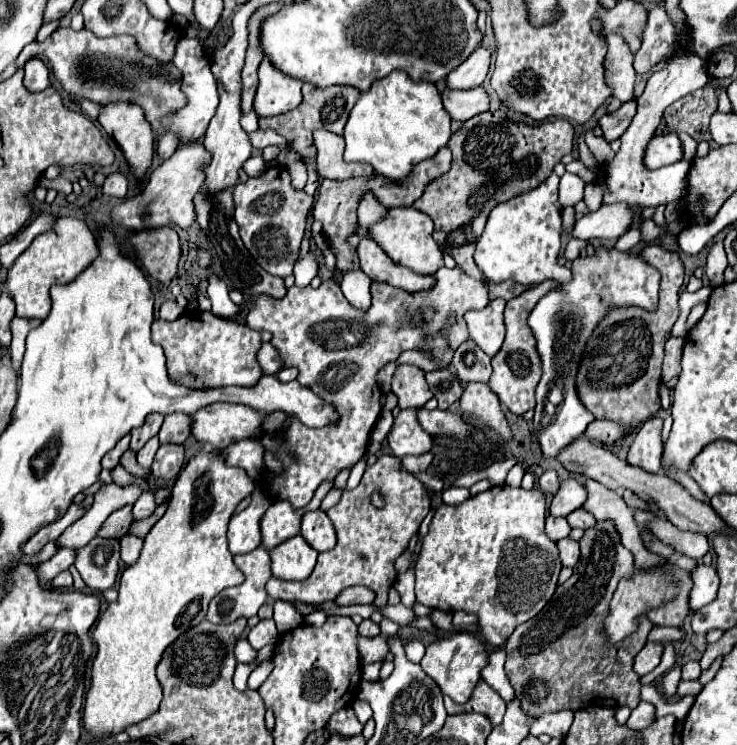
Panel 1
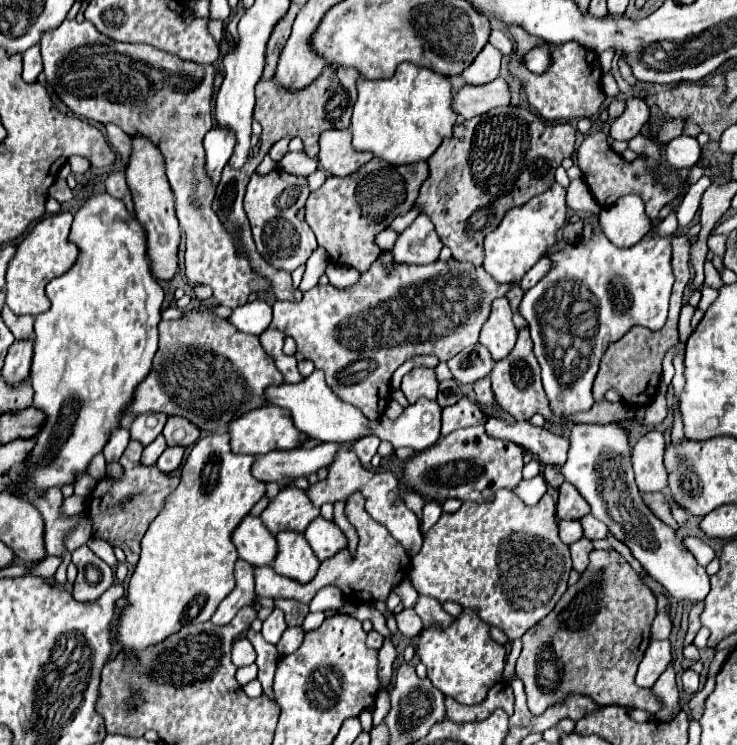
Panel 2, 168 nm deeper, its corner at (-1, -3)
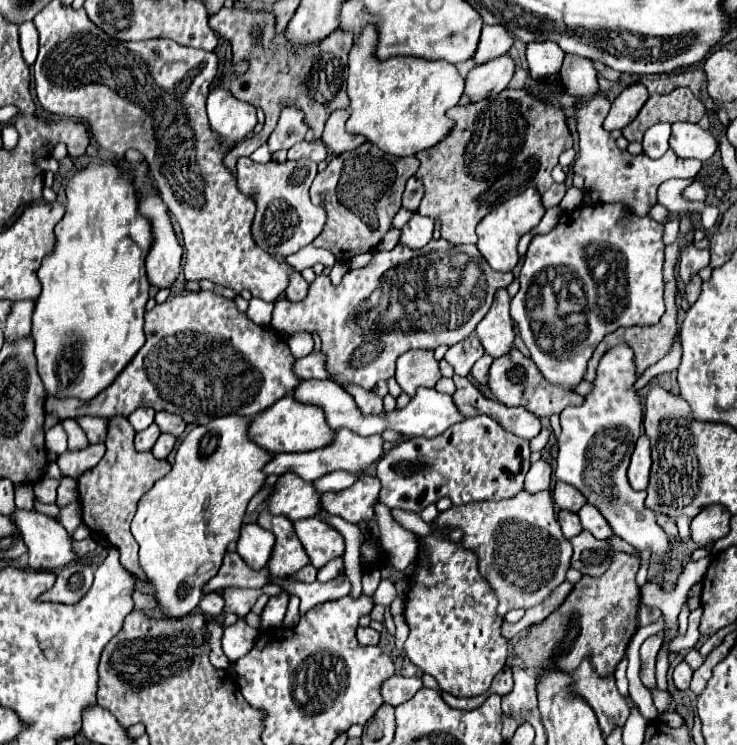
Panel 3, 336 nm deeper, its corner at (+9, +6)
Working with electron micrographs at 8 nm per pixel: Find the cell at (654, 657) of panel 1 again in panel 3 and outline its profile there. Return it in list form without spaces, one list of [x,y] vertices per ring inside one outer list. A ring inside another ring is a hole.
[[[654,634],[648,636],[644,640],[644,644],[640,646],[640,678],[642,684],[646,688],[654,688],[656,686],[656,678],[654,678],[654,662],[656,662],[656,654],[662,646],[662,636]]]

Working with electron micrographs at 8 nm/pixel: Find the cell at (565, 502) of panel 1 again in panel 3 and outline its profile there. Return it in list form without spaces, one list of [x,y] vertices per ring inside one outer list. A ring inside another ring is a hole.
[[[556,482],[552,496],[554,496],[554,502],[560,510],[578,512],[586,504],[586,498],[582,496],[582,492],[578,492],[574,486],[564,484],[564,482]]]

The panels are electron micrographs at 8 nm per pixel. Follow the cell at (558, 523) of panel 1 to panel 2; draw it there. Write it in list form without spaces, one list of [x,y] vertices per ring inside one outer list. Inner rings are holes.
[[[564,519],[560,521],[560,539],[566,543],[566,545],[572,545],[576,543],[580,537],[582,537],[582,525],[580,521],[570,521],[570,519]]]

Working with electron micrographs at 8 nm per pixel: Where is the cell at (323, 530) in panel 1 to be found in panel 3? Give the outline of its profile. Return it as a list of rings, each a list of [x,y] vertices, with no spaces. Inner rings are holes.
[[[318,516],[294,522],[296,534],[310,558],[310,564],[322,568],[328,560],[344,554],[344,538]]]

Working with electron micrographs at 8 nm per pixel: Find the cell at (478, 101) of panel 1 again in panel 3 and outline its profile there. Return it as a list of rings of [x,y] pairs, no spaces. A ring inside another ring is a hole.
[[[506,54],[482,66],[474,66],[466,76],[464,94],[470,98],[470,102],[484,100],[492,94],[502,92],[508,86],[512,74],[514,74],[514,60]]]

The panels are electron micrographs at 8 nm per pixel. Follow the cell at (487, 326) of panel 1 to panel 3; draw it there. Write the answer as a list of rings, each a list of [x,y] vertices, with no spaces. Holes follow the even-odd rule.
[[[504,288],[498,290],[492,302],[492,308],[476,326],[476,336],[480,344],[484,346],[484,352],[490,354],[492,358],[506,354],[510,346],[514,344],[512,318],[508,314],[508,304],[510,304],[508,292]]]

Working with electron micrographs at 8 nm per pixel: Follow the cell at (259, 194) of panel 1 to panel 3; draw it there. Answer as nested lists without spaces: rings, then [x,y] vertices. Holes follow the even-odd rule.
[[[250,158],[238,160],[238,188],[242,194],[254,194],[256,216],[252,222],[254,242],[272,256],[290,256],[310,244],[324,228],[326,214],[320,206],[314,206],[308,198],[308,188],[316,176],[316,164],[312,160],[296,162],[268,162],[256,164]]]

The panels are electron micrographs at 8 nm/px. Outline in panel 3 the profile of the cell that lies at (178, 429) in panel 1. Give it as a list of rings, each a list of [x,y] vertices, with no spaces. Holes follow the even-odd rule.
[[[156,412],[156,420],[154,420],[162,432],[174,434],[176,438],[186,430],[186,422],[182,422],[182,418],[178,418],[176,414],[170,412]]]

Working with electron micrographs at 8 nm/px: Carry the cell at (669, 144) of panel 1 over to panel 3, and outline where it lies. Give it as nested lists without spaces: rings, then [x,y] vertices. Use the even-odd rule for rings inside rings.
[[[676,122],[672,124],[670,148],[680,158],[696,158],[704,162],[716,152],[716,140],[708,130],[700,128],[698,124]]]

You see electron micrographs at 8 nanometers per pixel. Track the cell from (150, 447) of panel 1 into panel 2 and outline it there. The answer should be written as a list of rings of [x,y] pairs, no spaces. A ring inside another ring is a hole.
[[[158,435],[148,447],[144,447],[144,453],[142,453],[142,463],[144,465],[156,465],[156,461],[158,461],[158,457],[162,455],[162,451],[166,449],[168,445],[166,445],[166,439],[164,439],[164,435]]]

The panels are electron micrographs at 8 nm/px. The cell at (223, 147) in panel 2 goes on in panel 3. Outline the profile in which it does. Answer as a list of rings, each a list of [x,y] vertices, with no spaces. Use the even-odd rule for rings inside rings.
[[[214,88],[206,102],[210,130],[220,138],[220,146],[234,148],[256,126],[256,108],[238,102],[230,90]]]

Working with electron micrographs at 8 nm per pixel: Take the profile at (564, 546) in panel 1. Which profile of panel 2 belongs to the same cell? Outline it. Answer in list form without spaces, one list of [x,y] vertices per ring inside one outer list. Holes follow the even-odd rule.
[[[582,537],[580,541],[576,541],[576,543],[570,545],[574,569],[576,569],[578,573],[582,573],[582,571],[588,567],[588,555],[590,555],[592,549],[594,549],[594,547],[592,547],[592,541],[586,539],[586,537]]]

